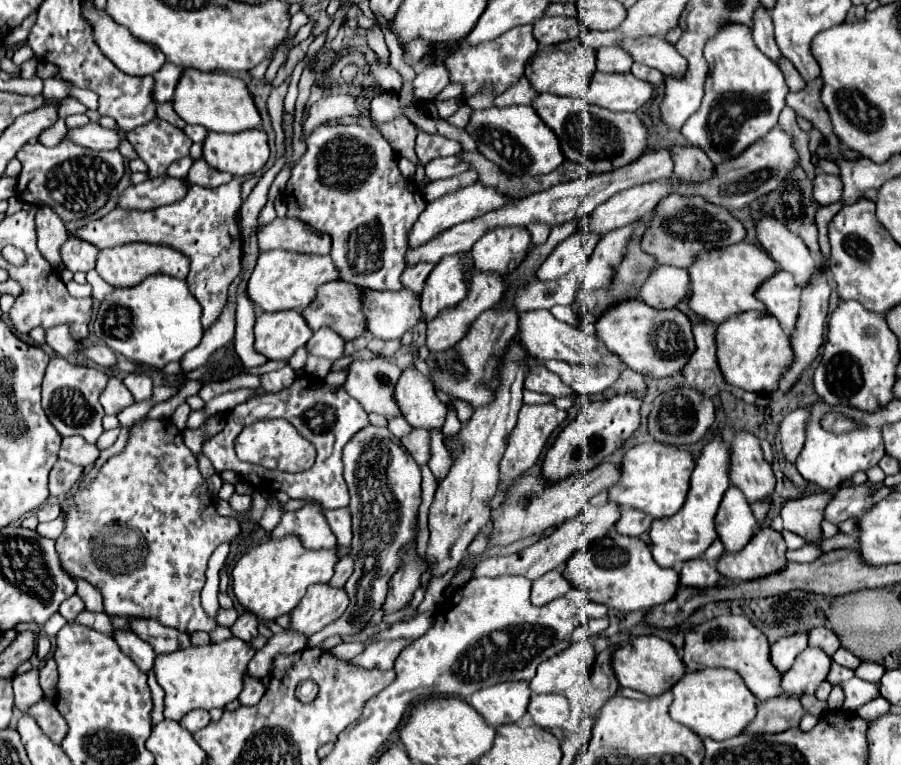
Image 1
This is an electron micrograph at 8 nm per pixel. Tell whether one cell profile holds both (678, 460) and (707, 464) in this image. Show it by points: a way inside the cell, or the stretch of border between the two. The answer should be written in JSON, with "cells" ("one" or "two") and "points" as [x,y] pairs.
{"cells":"two","points":[[653,519],[673,516],[684,507],[688,492],[690,491],[690,480],[692,472],[696,468],[697,459]]}

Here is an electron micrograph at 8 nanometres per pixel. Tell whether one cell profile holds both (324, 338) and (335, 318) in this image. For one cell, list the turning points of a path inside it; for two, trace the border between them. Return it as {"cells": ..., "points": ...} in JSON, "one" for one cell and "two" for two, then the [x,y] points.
{"cells":"two","points":[[313,331],[319,330],[321,327],[329,326],[330,328],[332,328],[334,332],[337,332],[342,338],[344,338],[345,341],[347,341]]}

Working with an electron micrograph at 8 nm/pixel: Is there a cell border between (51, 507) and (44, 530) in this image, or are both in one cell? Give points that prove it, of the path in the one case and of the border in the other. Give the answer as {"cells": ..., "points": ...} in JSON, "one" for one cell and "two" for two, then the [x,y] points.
{"cells":"two","points":[[40,523],[51,522],[52,520],[58,518],[58,516],[62,515]]}

